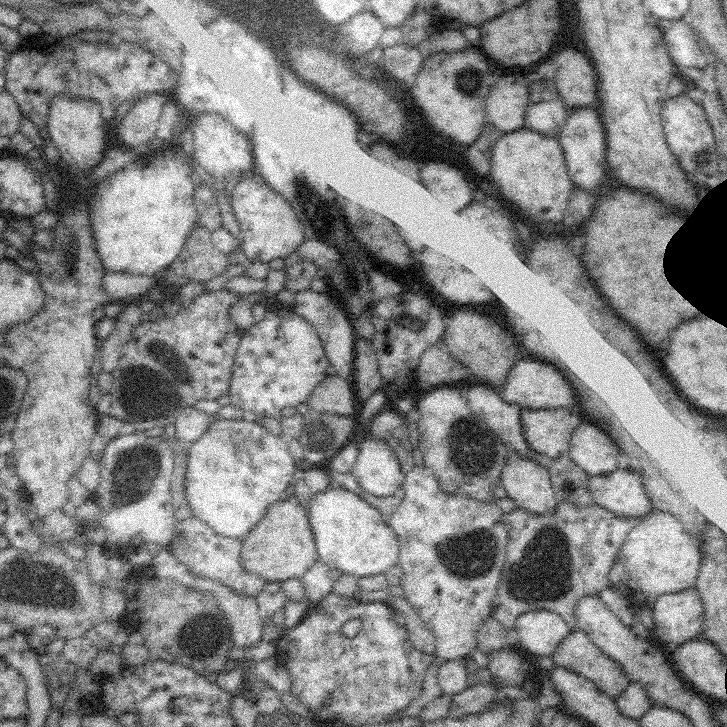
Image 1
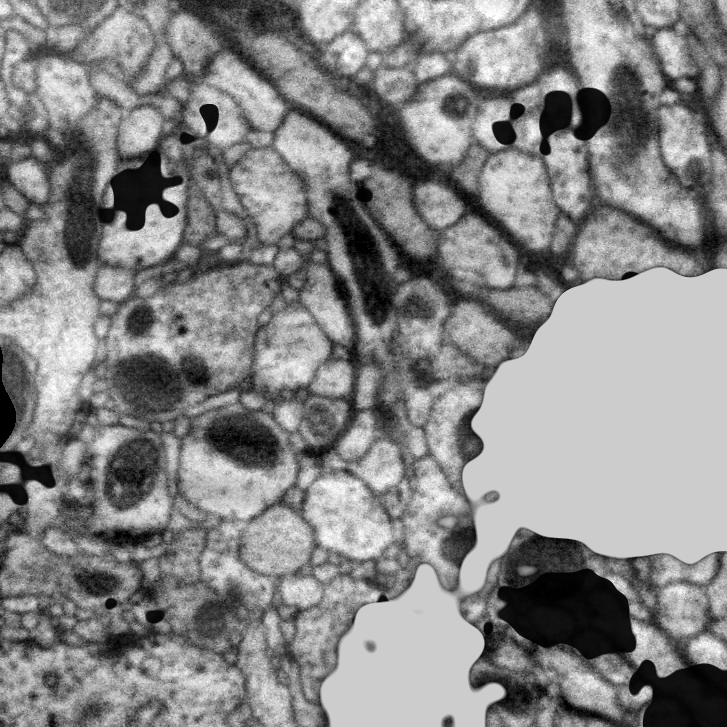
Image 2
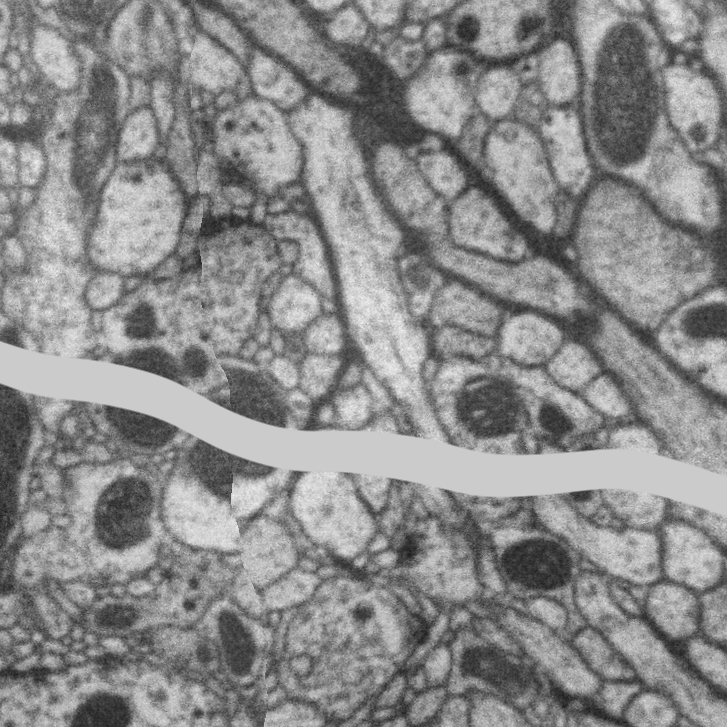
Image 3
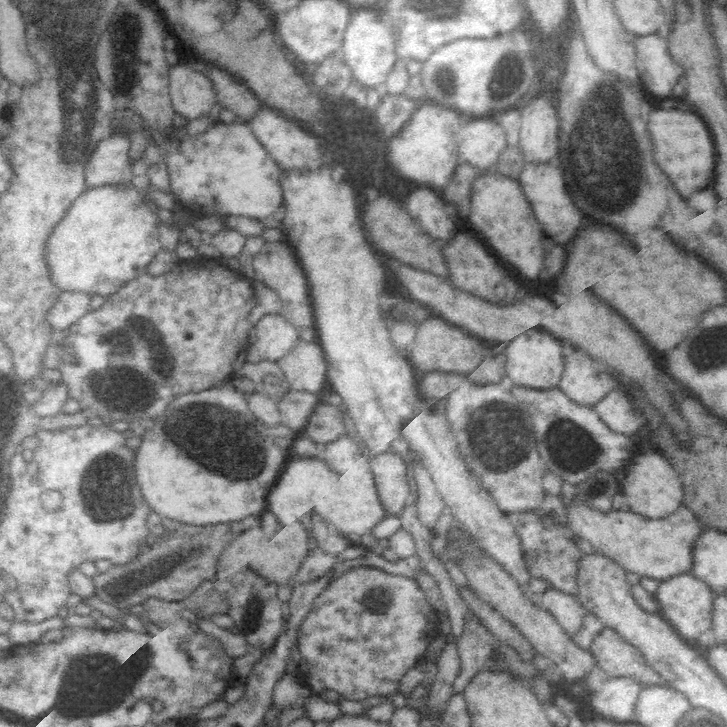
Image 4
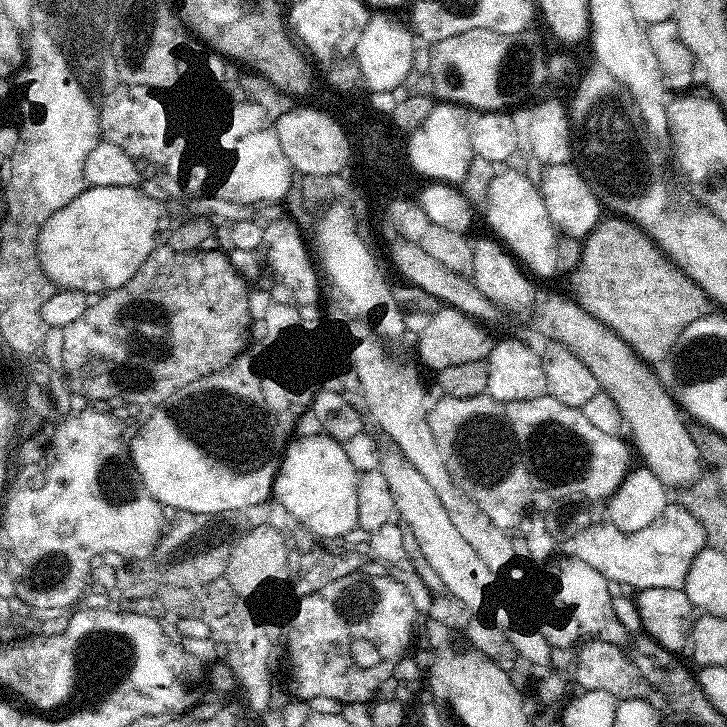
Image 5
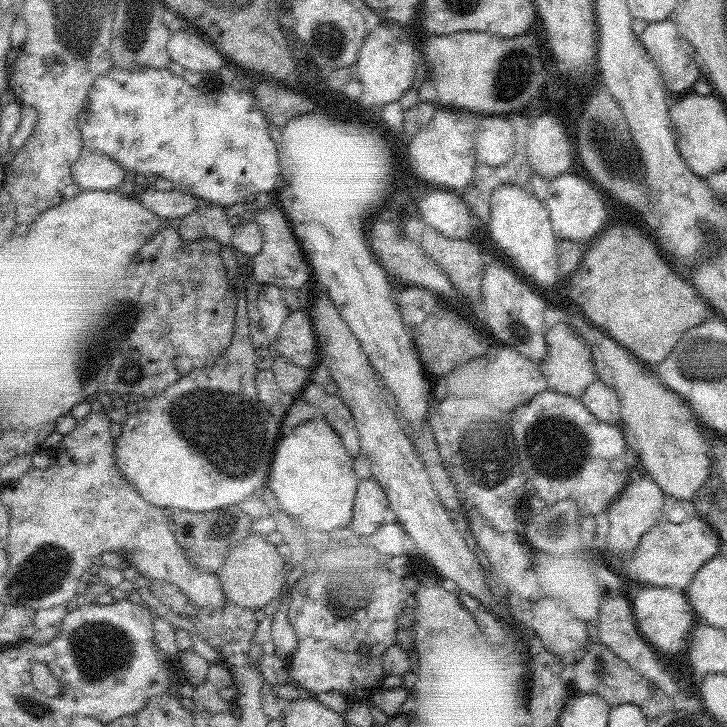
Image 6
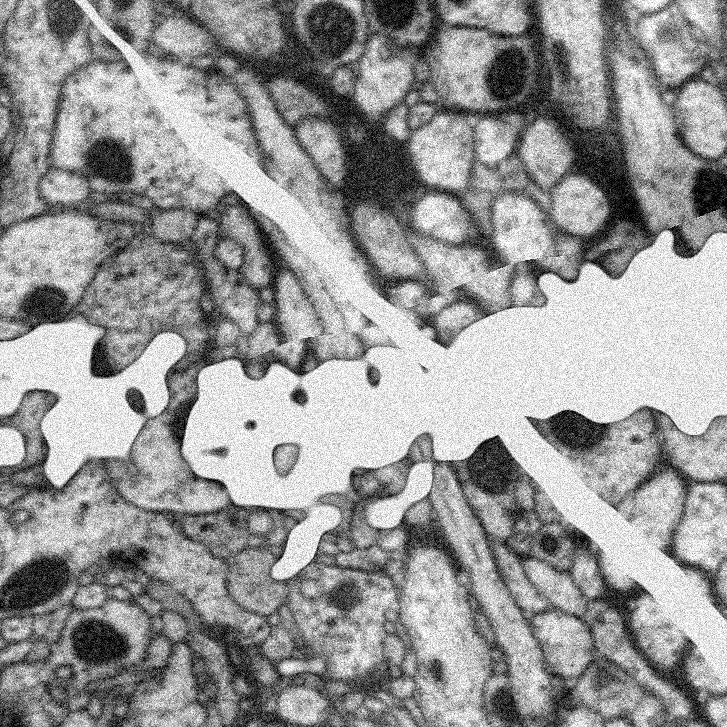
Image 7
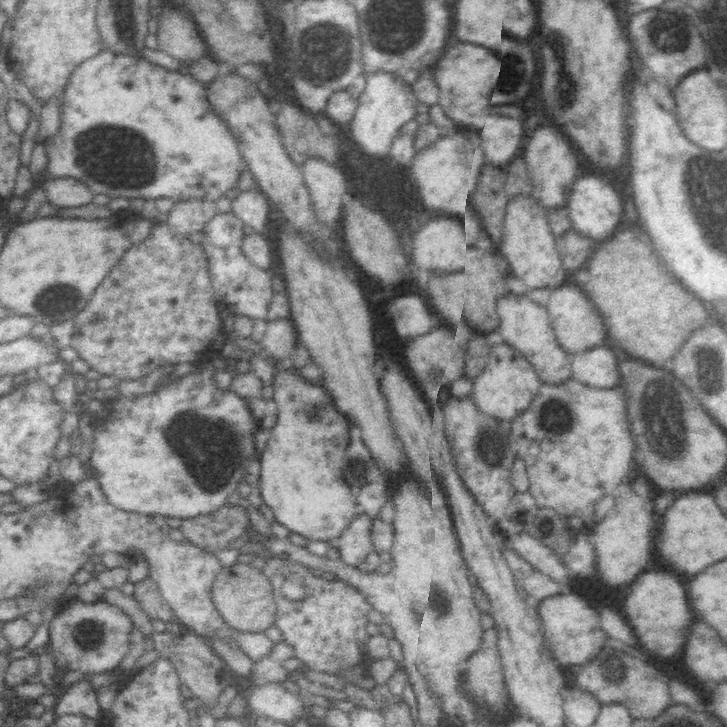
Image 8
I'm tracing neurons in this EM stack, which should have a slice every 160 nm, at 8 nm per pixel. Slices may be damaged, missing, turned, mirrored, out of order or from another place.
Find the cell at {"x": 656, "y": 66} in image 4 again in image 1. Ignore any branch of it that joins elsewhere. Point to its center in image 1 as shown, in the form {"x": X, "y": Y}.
{"x": 681, "y": 40}

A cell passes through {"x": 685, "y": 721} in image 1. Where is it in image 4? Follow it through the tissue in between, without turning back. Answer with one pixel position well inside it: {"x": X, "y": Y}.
{"x": 659, "y": 709}

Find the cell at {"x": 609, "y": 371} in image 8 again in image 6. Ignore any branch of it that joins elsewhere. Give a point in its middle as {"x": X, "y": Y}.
{"x": 598, "y": 399}

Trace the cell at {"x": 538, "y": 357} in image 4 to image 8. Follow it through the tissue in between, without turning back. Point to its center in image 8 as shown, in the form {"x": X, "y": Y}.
{"x": 509, "y": 383}

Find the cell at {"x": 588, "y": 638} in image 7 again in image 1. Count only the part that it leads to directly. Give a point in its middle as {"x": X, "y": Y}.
{"x": 540, "y": 633}

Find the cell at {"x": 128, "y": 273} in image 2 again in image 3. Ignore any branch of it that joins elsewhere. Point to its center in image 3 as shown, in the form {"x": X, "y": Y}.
{"x": 106, "y": 289}

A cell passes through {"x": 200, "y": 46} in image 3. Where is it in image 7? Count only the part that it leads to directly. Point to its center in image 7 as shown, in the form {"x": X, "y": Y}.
{"x": 178, "y": 34}

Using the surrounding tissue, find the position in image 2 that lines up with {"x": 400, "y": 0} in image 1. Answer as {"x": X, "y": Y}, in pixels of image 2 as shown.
{"x": 385, "y": 16}

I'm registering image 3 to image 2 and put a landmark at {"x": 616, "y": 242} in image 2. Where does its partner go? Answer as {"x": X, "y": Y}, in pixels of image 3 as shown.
{"x": 617, "y": 211}

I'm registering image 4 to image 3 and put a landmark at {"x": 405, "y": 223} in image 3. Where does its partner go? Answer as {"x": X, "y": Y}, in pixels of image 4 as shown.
{"x": 391, "y": 261}

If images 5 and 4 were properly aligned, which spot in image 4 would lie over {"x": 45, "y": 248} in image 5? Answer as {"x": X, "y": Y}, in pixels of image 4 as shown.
{"x": 31, "y": 258}

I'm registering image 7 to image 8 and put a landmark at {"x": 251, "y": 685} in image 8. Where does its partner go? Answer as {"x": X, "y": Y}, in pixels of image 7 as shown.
{"x": 262, "y": 672}

